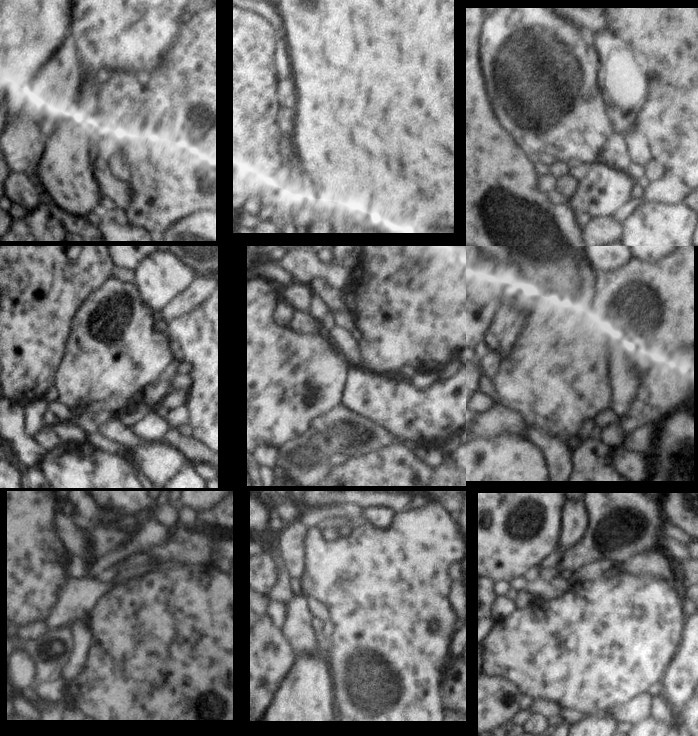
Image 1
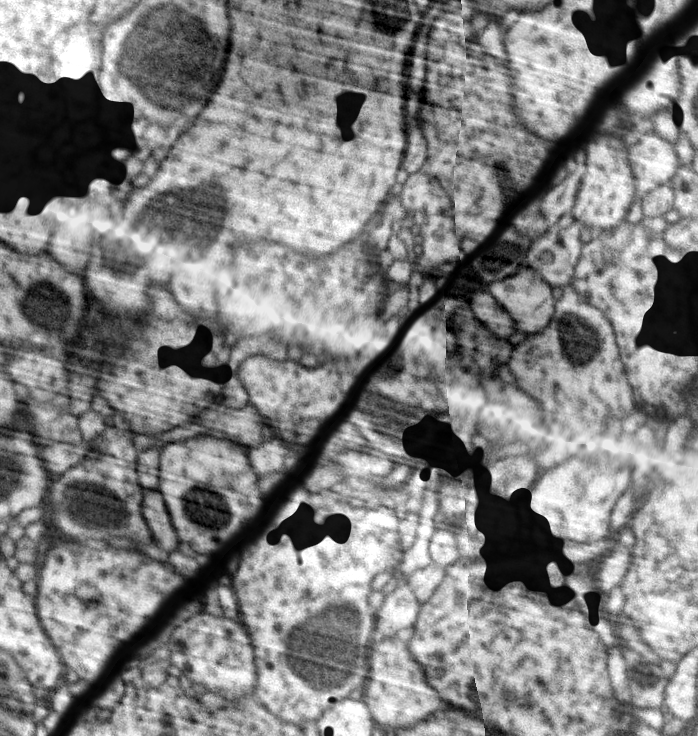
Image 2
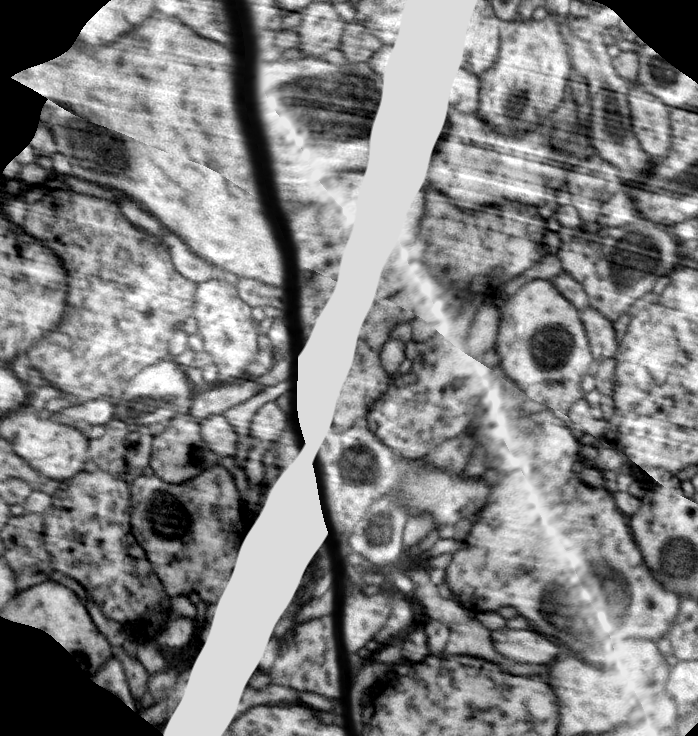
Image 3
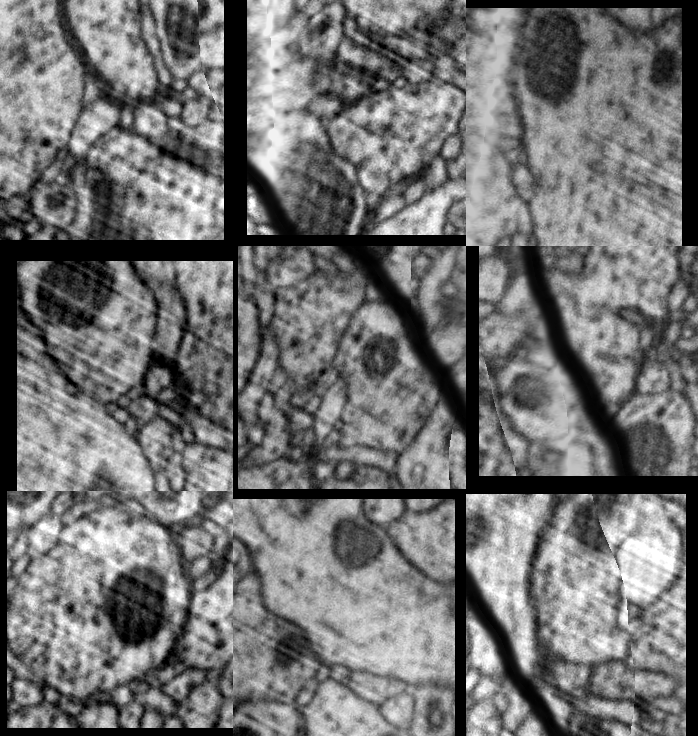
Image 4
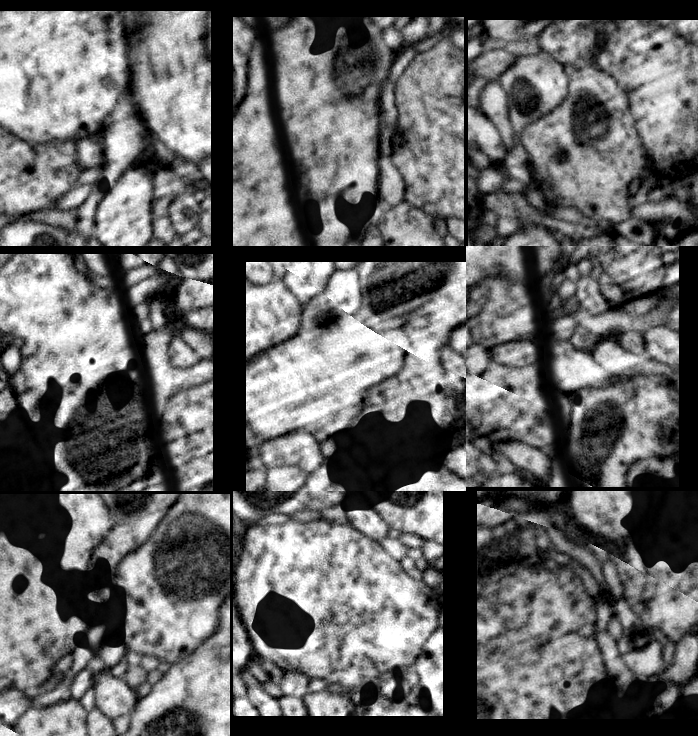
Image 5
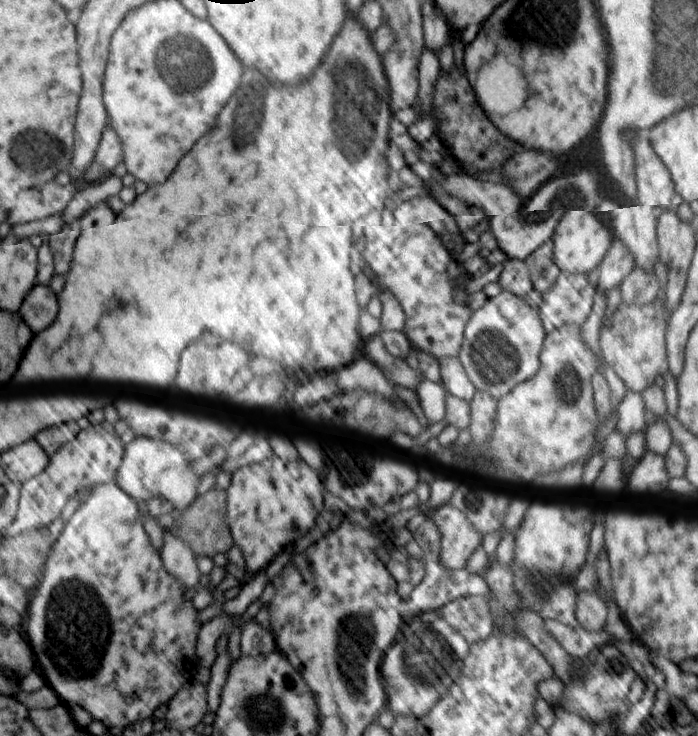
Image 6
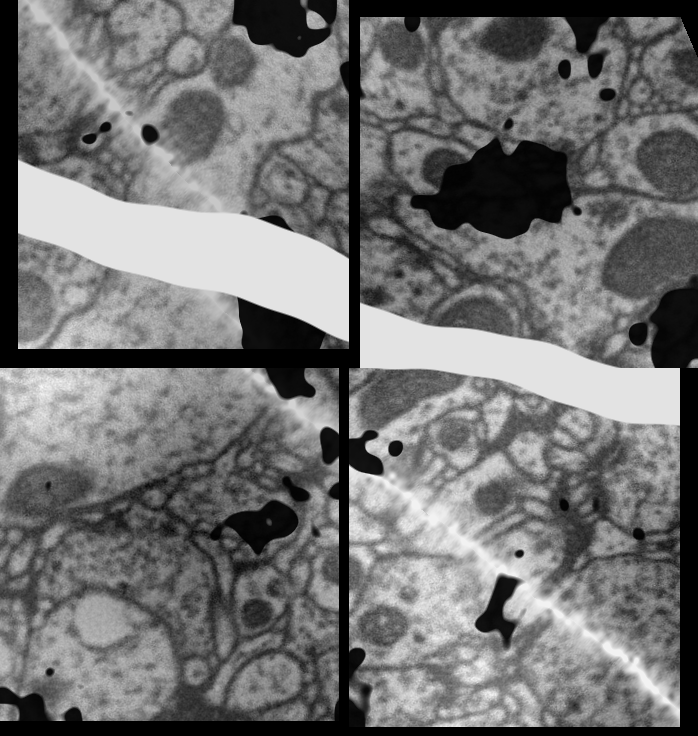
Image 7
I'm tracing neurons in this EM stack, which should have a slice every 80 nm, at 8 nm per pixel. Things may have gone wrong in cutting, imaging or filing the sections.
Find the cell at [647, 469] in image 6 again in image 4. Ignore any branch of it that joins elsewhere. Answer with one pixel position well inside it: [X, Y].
[277, 443]

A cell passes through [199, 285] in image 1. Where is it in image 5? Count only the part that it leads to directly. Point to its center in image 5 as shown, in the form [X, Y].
[491, 99]

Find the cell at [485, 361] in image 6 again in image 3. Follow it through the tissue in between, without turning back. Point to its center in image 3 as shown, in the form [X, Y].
[179, 454]

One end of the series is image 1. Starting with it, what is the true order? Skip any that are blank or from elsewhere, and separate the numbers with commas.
1, 2, 3, 5, 7, 4, 6

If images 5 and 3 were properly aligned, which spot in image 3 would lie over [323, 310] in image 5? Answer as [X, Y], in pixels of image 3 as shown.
[475, 124]

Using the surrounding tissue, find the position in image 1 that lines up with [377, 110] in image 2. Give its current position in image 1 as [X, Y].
[323, 99]

